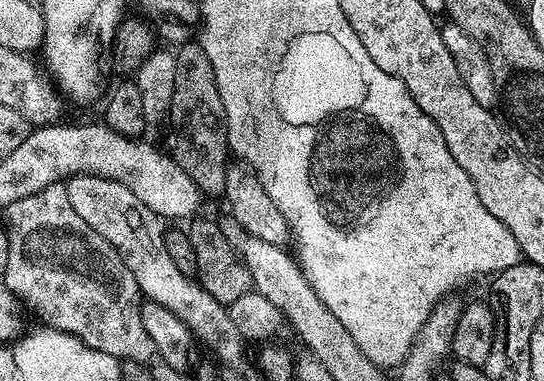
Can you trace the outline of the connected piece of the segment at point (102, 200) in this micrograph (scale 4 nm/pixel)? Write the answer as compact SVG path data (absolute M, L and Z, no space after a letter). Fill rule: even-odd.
M86 173L73 175L65 183L65 188L67 197L71 197L71 205L75 209L75 213L79 213L79 217L83 217L83 221L87 221L87 225L91 225L91 229L95 229L95 233L99 233L99 237L103 237L103 241L107 241L117 250L119 257L127 265L127 269L131 269L131 277L135 277L137 288L141 290L142 296L148 302L158 303L171 309L171 313L175 313L175 317L181 319L196 338L198 335L207 346L217 347L217 351L221 355L229 355L243 346L241 335L235 329L235 325L231 325L231 317L226 304L215 301L215 297L211 297L211 293L204 291L200 283L179 273L175 261L171 261L171 253L167 253L165 248L165 235L163 230L161 231L162 220L151 209L147 209L147 205L143 205L139 201L139 197L135 197L135 193L131 193L131 189L110 179L104 179L101 175Z

